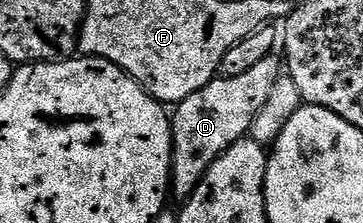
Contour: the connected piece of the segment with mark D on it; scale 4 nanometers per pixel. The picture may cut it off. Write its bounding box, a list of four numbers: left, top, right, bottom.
[170,55,282,199]

